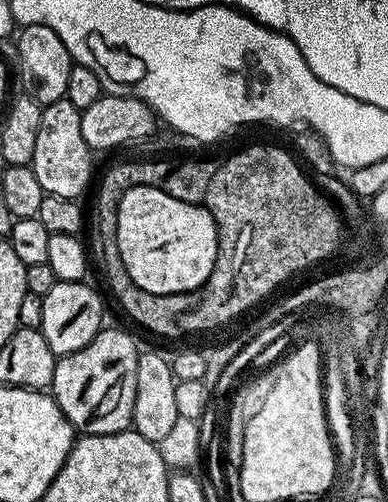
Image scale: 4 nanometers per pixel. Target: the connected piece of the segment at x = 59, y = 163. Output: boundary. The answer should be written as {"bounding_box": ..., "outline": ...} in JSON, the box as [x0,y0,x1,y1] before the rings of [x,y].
{"bounding_box":[30,98,93,200],"outline":[[[66,98],[43,105],[41,130],[37,130],[37,146],[33,149],[30,167],[37,174],[44,193],[70,200],[79,200],[91,184],[93,150],[81,135],[81,110]]]}

